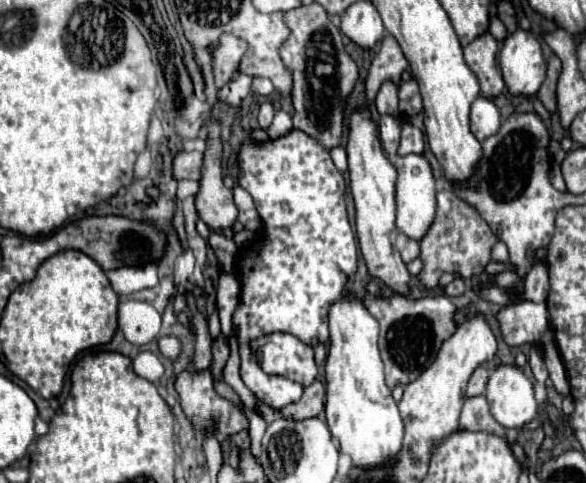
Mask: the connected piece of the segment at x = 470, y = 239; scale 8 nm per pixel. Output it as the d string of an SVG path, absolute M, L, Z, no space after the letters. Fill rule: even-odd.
M443 189L437 193L435 221L419 243L423 271L417 275L417 279L427 289L433 289L439 287L439 279L443 273L457 273L463 279L477 277L485 273L485 267L491 261L491 247L495 243L497 237L491 233L489 225L481 219L481 215L471 205L465 205L451 189Z

